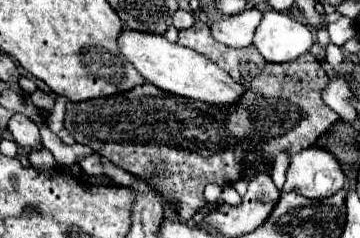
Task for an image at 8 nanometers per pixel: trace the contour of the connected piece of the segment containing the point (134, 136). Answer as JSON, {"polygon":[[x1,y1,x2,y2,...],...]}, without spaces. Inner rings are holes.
{"polygon":[[195,22,187,30,179,30,177,44,189,46,199,54,207,56,219,68,227,70,233,80,237,80,245,92,231,106,211,106,199,100,189,100,185,96,167,94,151,84,135,86,127,92,83,100,83,102,67,102,65,128,79,142,91,146,95,152,105,154,113,164,125,168,127,172,143,178,153,188,163,192,169,198,179,200,179,216,183,220,191,220,197,208,205,206,203,188,209,182,215,184,233,184,245,174,247,158,257,156,263,162,275,162,275,158,283,152,289,156,305,150,315,142,315,138,331,128,339,116,323,102,321,92,325,90,329,78,321,66,321,62,313,54,303,54,303,58,291,60,287,64,269,64,253,46,249,48,229,48,215,42,209,34,209,26,203,22]]}

